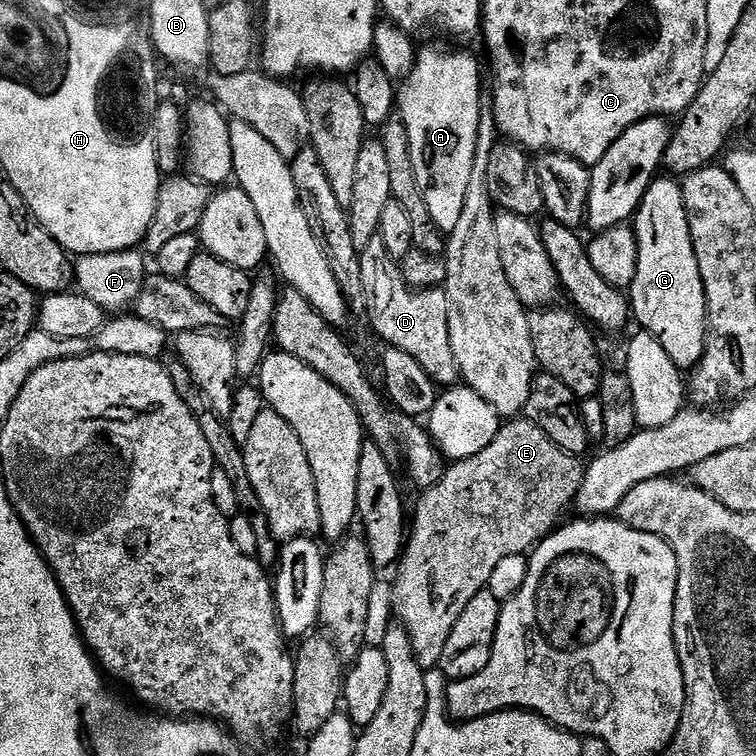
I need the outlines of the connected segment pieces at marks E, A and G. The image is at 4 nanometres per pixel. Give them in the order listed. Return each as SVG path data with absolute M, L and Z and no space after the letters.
M512 418L501 423L498 431L489 440L492 441L481 452L476 452L473 456L472 453L465 455L464 459L449 463L445 467L444 477L440 479L440 483L419 493L420 501L416 504L416 513L413 516L411 513L410 516L410 531L406 536L404 555L400 557L399 565L394 572L396 581L392 584L392 612L400 619L397 621L406 630L410 646L414 646L414 658L425 670L435 669L439 665L442 650L446 650L446 638L450 638L450 630L454 630L454 622L458 622L462 610L466 610L466 605L474 598L474 594L487 589L490 574L494 574L498 562L502 562L502 558L510 558L510 554L523 556L531 553L541 540L545 540L551 532L556 531L558 525L565 519L564 511L575 505L576 495L584 481L585 465L581 457L572 456L566 450L562 450L562 446L550 442L550 438L546 438L546 434L542 434L542 430L538 430L538 426L534 426L527 418Z
M423 47L417 51L412 73L398 88L398 113L409 134L410 157L418 186L434 224L443 234L454 230L466 203L481 107L480 64L470 53Z
M668 174L653 179L639 197L638 207L634 212L634 227L638 238L638 270L634 274L634 282L630 289L631 315L635 323L636 320L640 323L639 327L643 331L649 332L654 338L658 338L658 342L662 342L662 347L666 349L666 354L670 354L674 366L682 370L691 370L704 357L704 346L708 343L710 333L704 283L698 270L698 258L694 254L684 190L679 179Z

